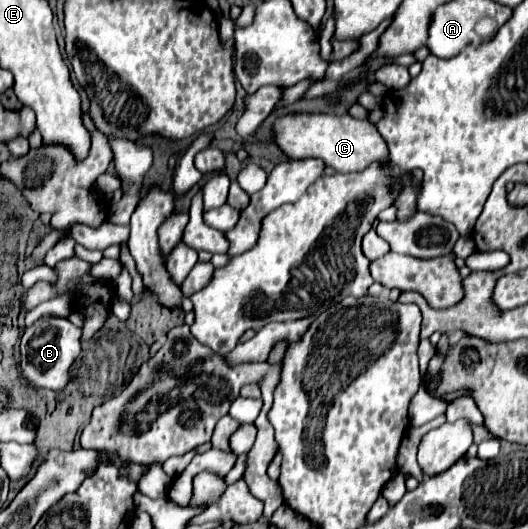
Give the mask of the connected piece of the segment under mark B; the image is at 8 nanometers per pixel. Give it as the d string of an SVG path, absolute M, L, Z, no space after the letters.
M40 318L24 330L20 342L20 366L22 376L36 388L64 390L70 382L70 366L80 356L80 328L66 318Z

